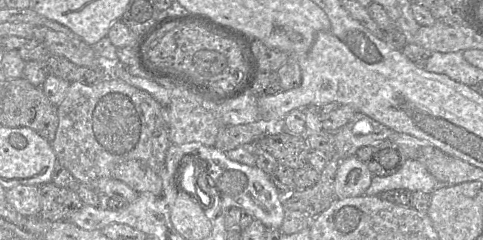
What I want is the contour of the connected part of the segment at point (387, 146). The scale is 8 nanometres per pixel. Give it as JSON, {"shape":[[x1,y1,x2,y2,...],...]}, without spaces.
{"shape":[[389,139,363,146,356,151,355,156,377,177,395,174,406,161,401,148]]}

